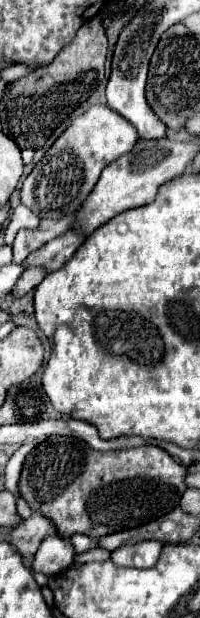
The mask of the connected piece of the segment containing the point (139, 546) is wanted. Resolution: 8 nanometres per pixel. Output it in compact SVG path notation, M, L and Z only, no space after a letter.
M141 541L135 545L123 545L111 553L111 561L121 567L149 569L159 561L163 543L159 541Z

